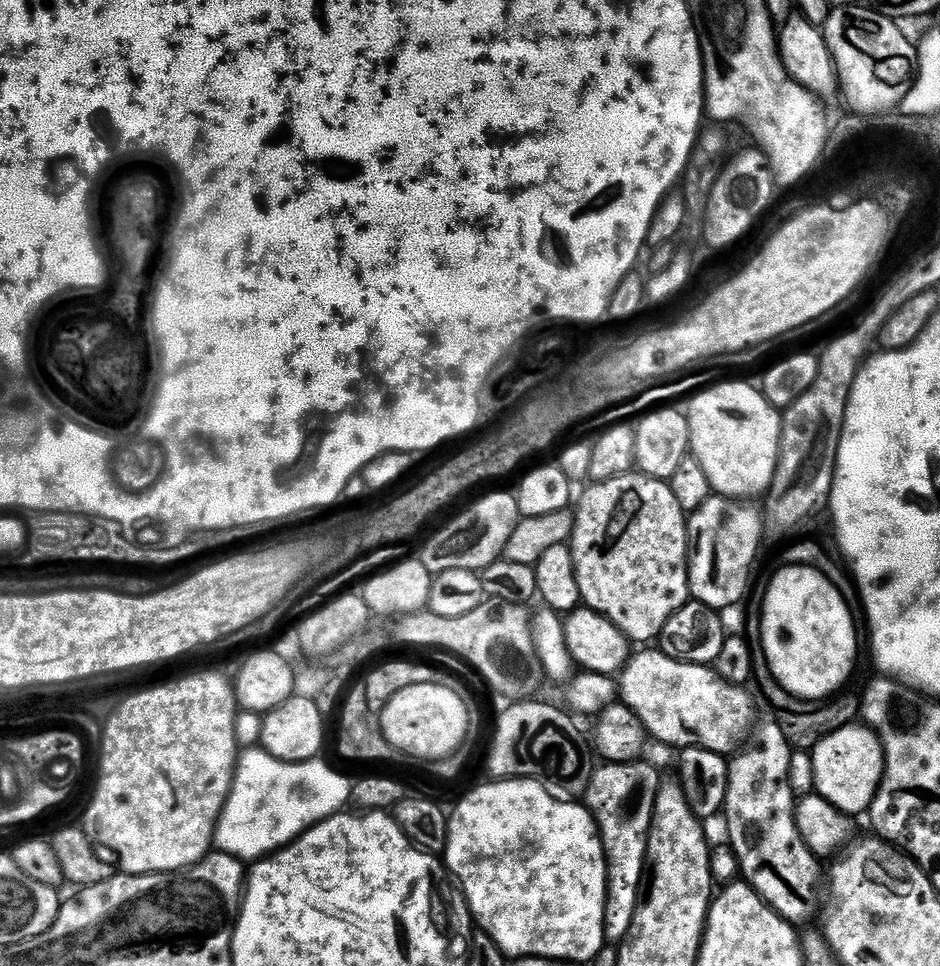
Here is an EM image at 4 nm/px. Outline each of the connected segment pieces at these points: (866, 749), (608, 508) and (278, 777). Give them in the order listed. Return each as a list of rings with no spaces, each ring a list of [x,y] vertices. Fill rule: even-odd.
[[[864,722],[847,724],[820,740],[816,748],[811,749],[815,791],[830,803],[849,814],[867,813],[872,806],[872,799],[884,776],[884,743],[877,732]]]
[[[639,470],[589,483],[584,489],[580,505],[574,508],[574,527],[570,541],[580,599],[593,612],[602,614],[610,623],[618,626],[629,641],[655,641],[666,622],[690,599],[686,511],[678,504],[669,481],[645,476]]]
[[[263,750],[245,751],[239,757],[236,777],[232,779],[232,792],[224,803],[224,811],[220,813],[220,821],[216,824],[215,847],[241,862],[255,862],[279,852],[321,820],[337,815],[343,809],[340,807],[349,803],[353,783],[322,761],[323,759],[317,758],[304,760],[300,764],[287,764]]]

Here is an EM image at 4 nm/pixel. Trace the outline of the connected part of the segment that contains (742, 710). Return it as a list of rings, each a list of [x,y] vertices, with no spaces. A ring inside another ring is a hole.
[[[653,650],[653,652],[640,652],[631,657],[628,663],[624,665],[618,676],[618,692],[622,697],[623,703],[627,704],[630,710],[634,710],[634,714],[638,714],[638,718],[644,723],[644,731],[653,741],[675,745],[677,743],[676,736],[680,736],[684,732],[684,728],[690,735],[696,736],[695,743],[697,745],[709,748],[712,752],[721,754],[736,754],[741,751],[742,745],[745,743],[744,735],[748,732],[748,727],[752,724],[752,696],[747,692],[747,687],[741,686],[739,683],[733,683],[730,680],[721,679],[719,673],[711,667],[703,664],[687,664],[686,662],[678,662],[674,658],[670,658],[664,652]]]

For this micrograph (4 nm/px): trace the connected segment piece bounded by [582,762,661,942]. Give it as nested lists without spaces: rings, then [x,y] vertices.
[[[647,762],[631,764],[601,763],[588,779],[588,789],[582,800],[600,830],[604,843],[604,857],[608,863],[608,897],[604,911],[604,939],[619,942],[630,930],[636,906],[642,895],[642,881],[646,876],[648,831],[651,810],[655,802],[656,786],[661,775]]]

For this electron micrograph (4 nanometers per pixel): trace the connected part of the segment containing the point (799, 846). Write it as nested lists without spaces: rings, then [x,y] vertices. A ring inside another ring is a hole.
[[[768,722],[757,734],[756,744],[757,748],[745,747],[739,754],[733,755],[728,765],[728,793],[722,813],[723,819],[728,819],[726,840],[740,859],[743,879],[751,883],[756,893],[779,916],[793,926],[800,926],[803,920],[808,920],[815,914],[816,907],[820,904],[816,891],[820,888],[821,861],[808,849],[796,825],[797,797],[788,777],[794,749],[786,742],[786,734],[782,734],[782,730],[774,722]]]

